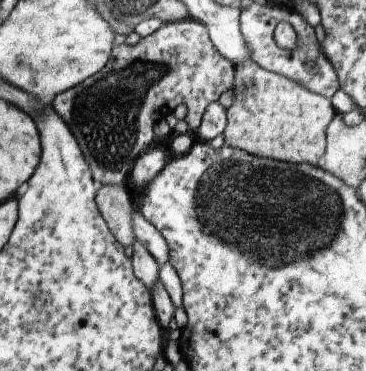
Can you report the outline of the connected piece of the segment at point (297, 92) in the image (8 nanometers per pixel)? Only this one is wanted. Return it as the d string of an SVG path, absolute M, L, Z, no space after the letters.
M252 59L237 66L233 104L227 109L225 144L277 161L320 164L327 147L327 128L337 113L327 96L311 91L290 77L267 71Z

